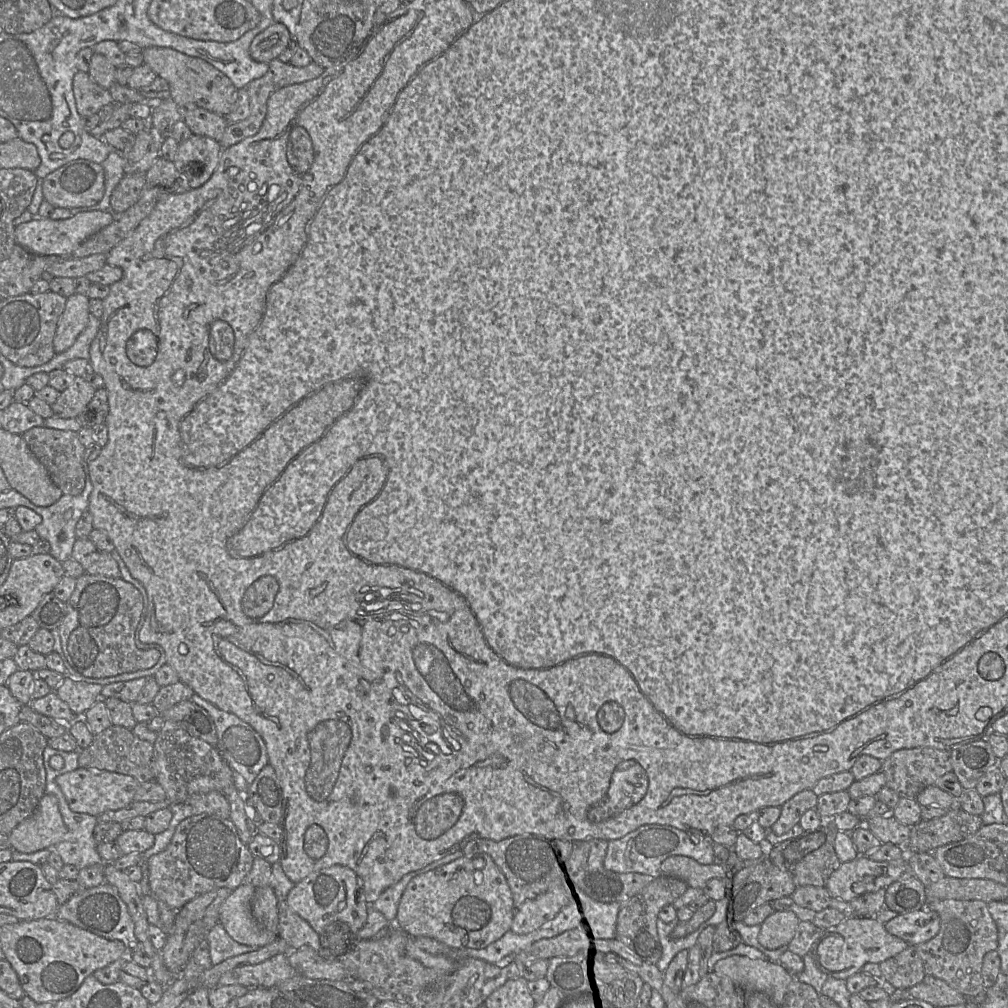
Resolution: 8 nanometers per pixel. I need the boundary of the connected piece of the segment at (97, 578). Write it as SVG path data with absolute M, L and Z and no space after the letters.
M84 573L76 579L75 589L66 602L66 616L58 628L62 648L71 668L89 678L106 678L153 667L160 658L156 648L142 650L135 642L135 632L143 611L140 591L122 578Z

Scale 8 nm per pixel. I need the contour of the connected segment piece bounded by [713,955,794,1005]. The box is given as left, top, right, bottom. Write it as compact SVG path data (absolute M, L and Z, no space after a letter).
M733 955L719 960L713 972L730 978L744 989L763 992L776 1005L782 1005L788 986L794 980L788 970L774 962Z

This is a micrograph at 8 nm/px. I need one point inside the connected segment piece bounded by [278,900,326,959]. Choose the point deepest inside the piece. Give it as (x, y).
(297, 932)

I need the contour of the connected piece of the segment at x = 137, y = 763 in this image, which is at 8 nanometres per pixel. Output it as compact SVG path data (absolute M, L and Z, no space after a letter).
M111 725L100 734L94 735L92 743L80 750L78 765L80 768L99 769L134 777L140 783L155 779L154 743L140 739L130 729Z

